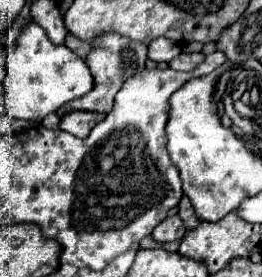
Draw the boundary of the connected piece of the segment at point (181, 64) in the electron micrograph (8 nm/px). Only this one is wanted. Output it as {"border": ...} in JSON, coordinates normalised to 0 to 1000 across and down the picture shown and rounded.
{"border":[[[691,191],[683,206],[668,206],[668,213],[645,227],[645,242],[653,242],[653,249],[676,249],[676,256],[729,256],[729,249],[744,249],[775,213],[782,213],[775,191]]]}

